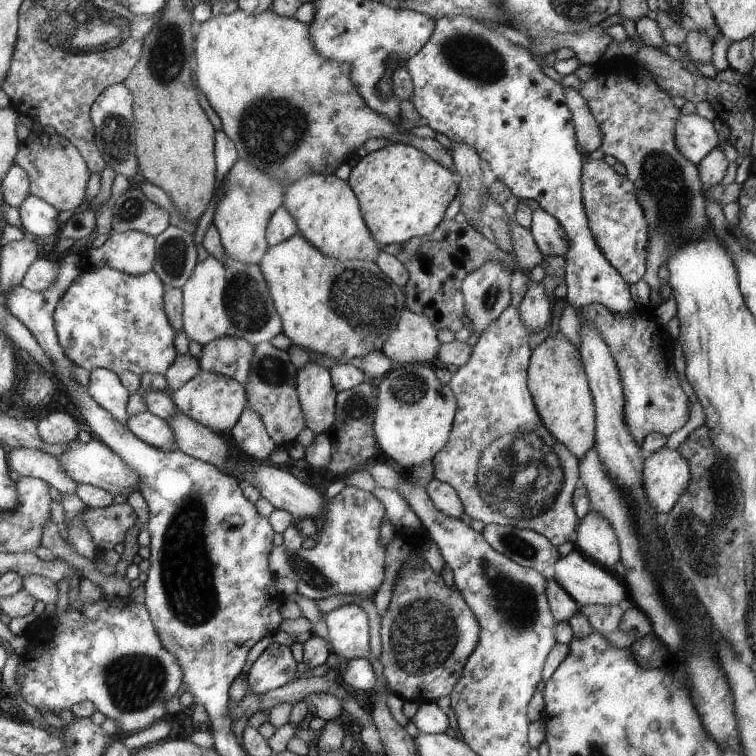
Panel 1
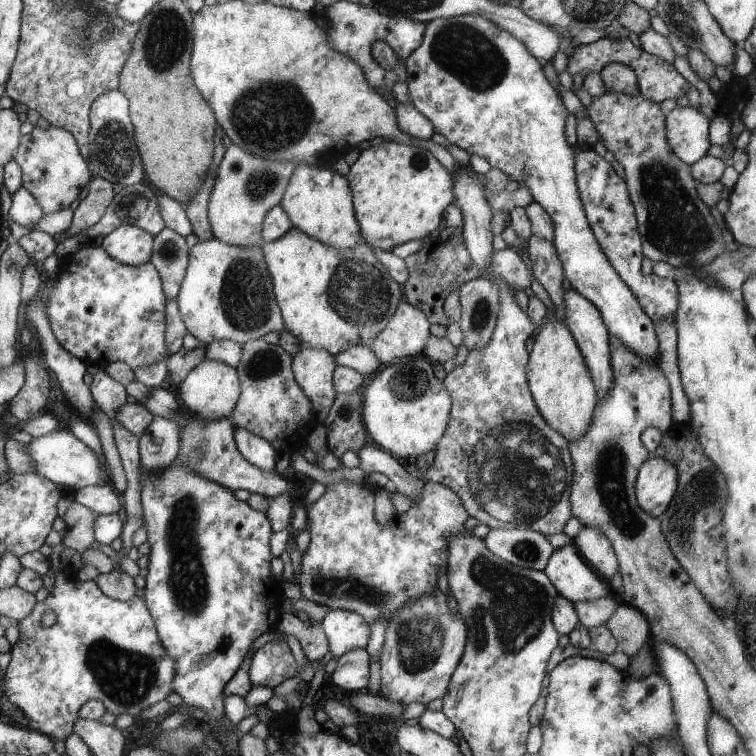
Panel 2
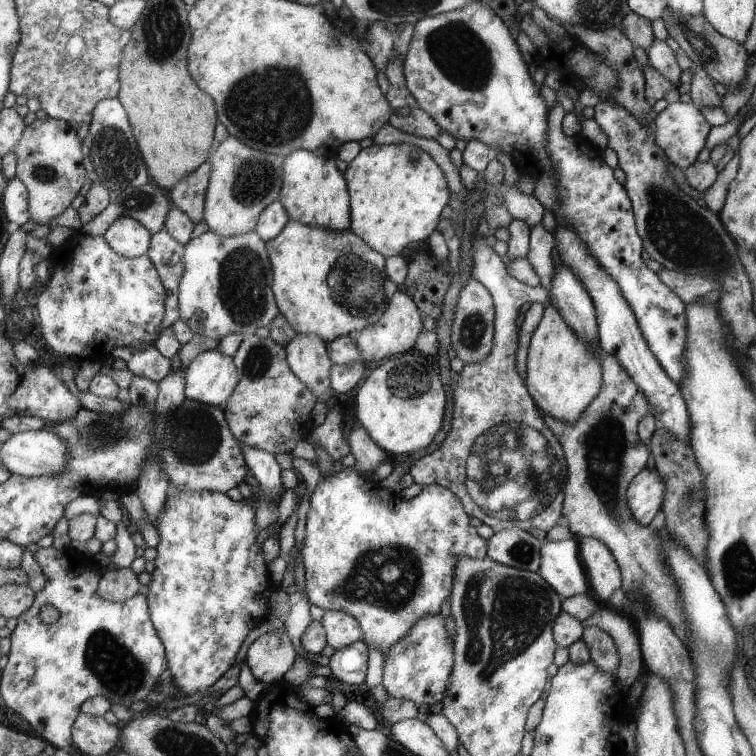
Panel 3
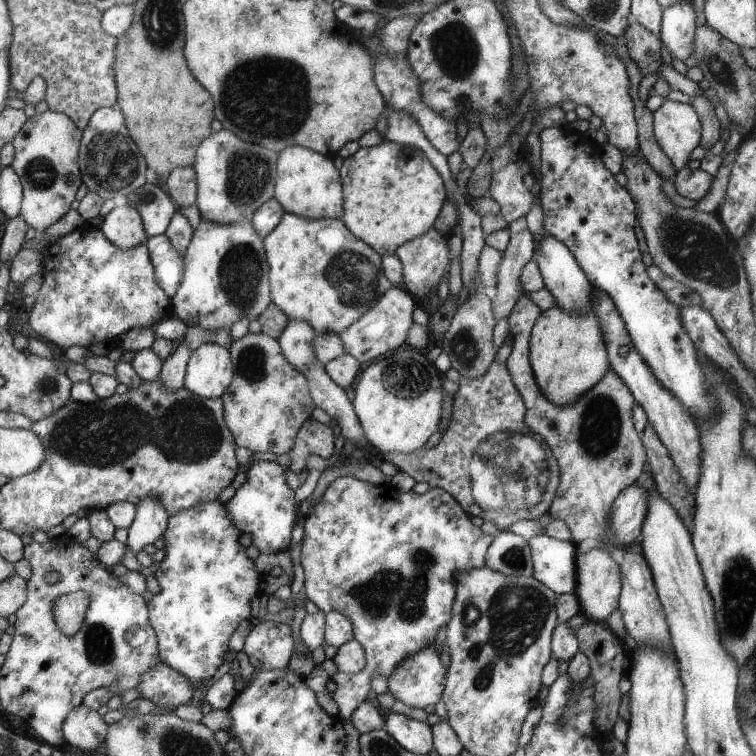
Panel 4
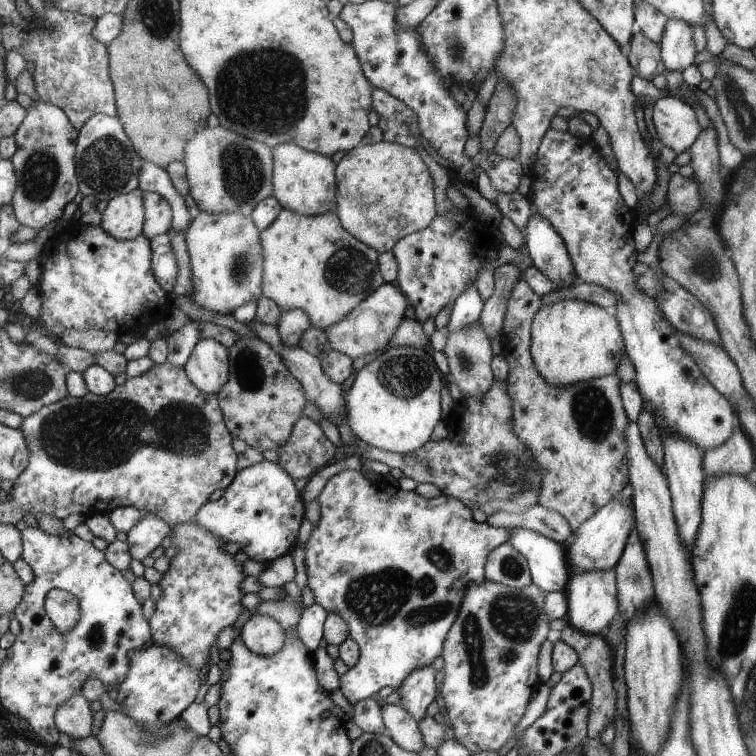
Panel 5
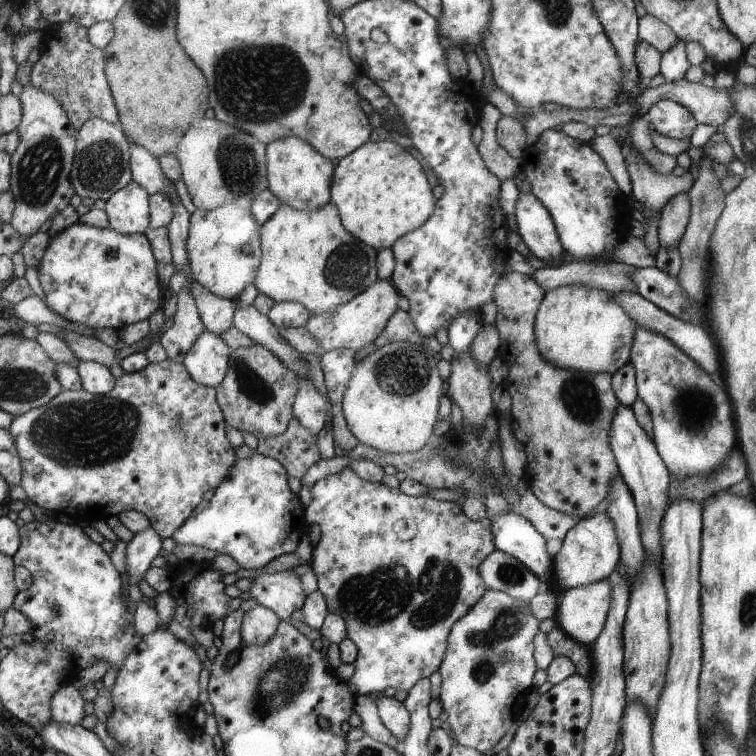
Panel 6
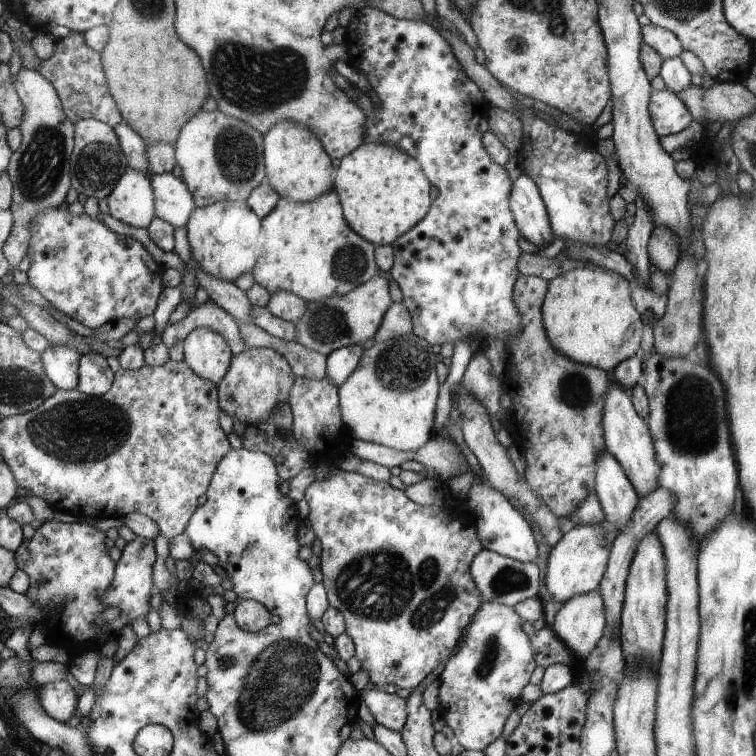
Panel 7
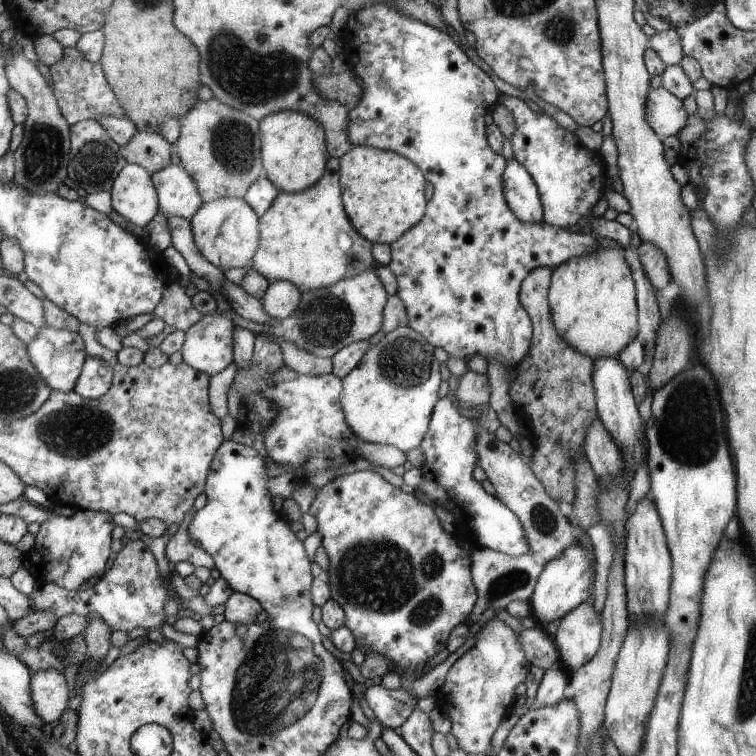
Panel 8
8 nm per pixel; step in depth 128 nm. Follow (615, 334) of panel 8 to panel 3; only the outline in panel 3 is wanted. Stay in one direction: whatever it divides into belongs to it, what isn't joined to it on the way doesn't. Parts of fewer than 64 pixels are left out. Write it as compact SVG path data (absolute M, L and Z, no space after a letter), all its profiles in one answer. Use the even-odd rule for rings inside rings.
M545 297L542 303L545 312L530 338L524 379L538 409L554 419L571 424L583 416L587 405L598 396L602 382L603 354L599 347L584 343L575 334L549 298Z

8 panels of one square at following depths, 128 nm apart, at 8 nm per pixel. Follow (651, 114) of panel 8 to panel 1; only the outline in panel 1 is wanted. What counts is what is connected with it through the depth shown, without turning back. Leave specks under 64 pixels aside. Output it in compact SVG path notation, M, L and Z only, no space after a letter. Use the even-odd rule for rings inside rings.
M679 115L674 124L674 142L678 150L697 167L699 161L718 144L713 123L698 115Z

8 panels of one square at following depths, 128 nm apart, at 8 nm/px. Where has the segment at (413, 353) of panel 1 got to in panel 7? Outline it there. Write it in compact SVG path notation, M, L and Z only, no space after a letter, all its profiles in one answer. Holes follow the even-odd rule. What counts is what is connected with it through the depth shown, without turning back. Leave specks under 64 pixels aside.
M375 275L347 294L331 295L318 301L307 302L306 312L293 323L296 330L295 342L323 356L347 345L361 345L377 332L386 310L392 303L387 281L386 275Z

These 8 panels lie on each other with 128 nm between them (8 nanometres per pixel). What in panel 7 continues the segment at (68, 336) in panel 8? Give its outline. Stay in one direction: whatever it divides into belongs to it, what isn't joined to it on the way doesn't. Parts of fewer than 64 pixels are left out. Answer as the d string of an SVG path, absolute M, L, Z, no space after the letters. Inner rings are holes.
M49 344L42 353L39 353L45 374L57 388L75 389L78 385L78 360L81 355L70 347Z

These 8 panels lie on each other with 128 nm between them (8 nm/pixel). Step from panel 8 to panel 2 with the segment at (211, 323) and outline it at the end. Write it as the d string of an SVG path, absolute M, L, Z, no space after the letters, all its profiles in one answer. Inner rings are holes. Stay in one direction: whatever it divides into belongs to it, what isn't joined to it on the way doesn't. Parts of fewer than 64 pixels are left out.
M203 359L197 366L194 366L180 384L180 398L183 406L208 421L227 418L233 413L241 396L241 383L238 381L237 370L222 362Z

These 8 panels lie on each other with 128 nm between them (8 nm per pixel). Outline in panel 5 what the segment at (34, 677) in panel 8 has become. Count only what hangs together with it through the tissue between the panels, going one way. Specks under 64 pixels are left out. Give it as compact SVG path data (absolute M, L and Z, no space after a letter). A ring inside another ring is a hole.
M80 693L71 695L54 712L54 726L68 739L82 739L91 735L93 714L87 699Z

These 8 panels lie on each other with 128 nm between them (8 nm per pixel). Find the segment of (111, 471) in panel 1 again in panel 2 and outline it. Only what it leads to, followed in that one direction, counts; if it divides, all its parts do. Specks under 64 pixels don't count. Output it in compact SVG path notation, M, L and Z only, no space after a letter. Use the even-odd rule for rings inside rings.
M59 429L45 436L32 438L31 443L24 444L26 451L34 462L34 472L56 485L76 491L87 485L98 485L101 480L101 466L95 453L86 443L75 438L71 431Z

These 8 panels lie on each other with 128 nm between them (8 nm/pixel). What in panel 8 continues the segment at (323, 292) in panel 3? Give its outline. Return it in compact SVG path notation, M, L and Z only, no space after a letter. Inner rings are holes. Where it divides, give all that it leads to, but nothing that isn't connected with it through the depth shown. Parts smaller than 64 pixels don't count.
M329 157L323 176L309 188L296 193L278 192L273 204L258 217L259 234L257 246L249 260L251 268L264 276L269 282L284 280L292 282L302 292L319 287L334 285L337 281L357 276L366 271L371 264L371 244L358 233L344 211L342 187L338 181L338 159Z

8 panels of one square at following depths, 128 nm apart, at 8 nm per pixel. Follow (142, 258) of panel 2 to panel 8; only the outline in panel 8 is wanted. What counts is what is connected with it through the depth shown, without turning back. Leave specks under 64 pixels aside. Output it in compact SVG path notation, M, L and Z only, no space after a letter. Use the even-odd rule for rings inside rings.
M126 162L109 190L112 209L141 228L158 213L157 190L150 175L142 166Z

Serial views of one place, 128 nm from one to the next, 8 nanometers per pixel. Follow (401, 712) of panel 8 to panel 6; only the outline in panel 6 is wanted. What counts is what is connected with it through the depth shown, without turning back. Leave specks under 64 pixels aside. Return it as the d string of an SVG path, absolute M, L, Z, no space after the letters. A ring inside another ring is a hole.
M382 697L374 702L377 714L385 728L399 741L403 741L410 729L410 715L402 702L395 697Z

